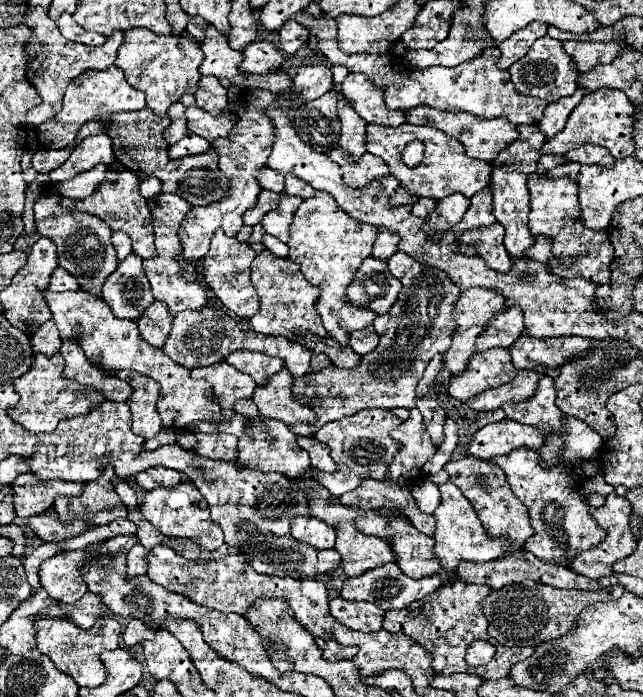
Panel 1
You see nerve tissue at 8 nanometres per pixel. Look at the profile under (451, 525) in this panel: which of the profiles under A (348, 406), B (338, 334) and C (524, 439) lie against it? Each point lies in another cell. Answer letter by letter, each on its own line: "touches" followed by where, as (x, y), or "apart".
A: apart
B: apart
C: apart

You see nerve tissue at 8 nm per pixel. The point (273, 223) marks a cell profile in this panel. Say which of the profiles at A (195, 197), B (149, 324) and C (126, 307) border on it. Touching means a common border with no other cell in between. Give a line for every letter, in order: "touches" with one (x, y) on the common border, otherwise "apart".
A: apart
B: apart
C: apart

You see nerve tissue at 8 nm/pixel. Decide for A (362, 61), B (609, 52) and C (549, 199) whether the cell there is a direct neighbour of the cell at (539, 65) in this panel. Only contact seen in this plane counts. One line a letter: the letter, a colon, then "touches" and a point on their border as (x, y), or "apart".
A: touches (524, 93)
B: touches (570, 57)
C: apart

